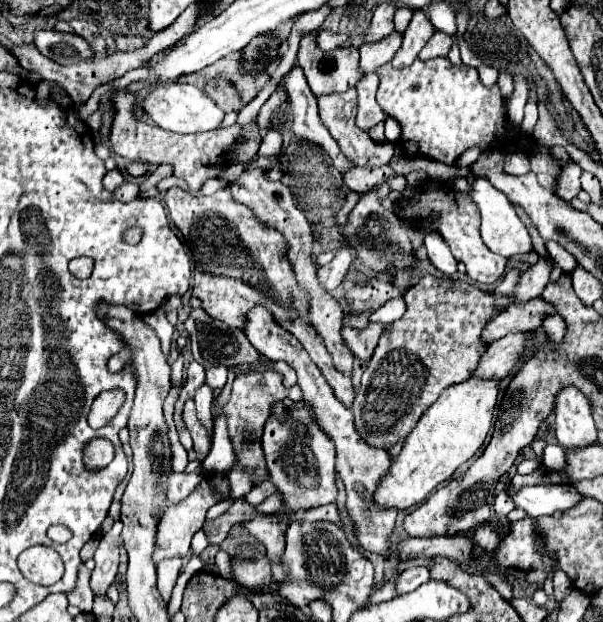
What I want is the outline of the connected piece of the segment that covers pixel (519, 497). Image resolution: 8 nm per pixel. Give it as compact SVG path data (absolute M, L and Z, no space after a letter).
M507 483L505 493L515 503L515 507L523 509L531 517L553 515L555 511L567 511L577 501L581 501L581 495L575 491L573 485L551 485L551 487L535 485L515 489L513 483Z

